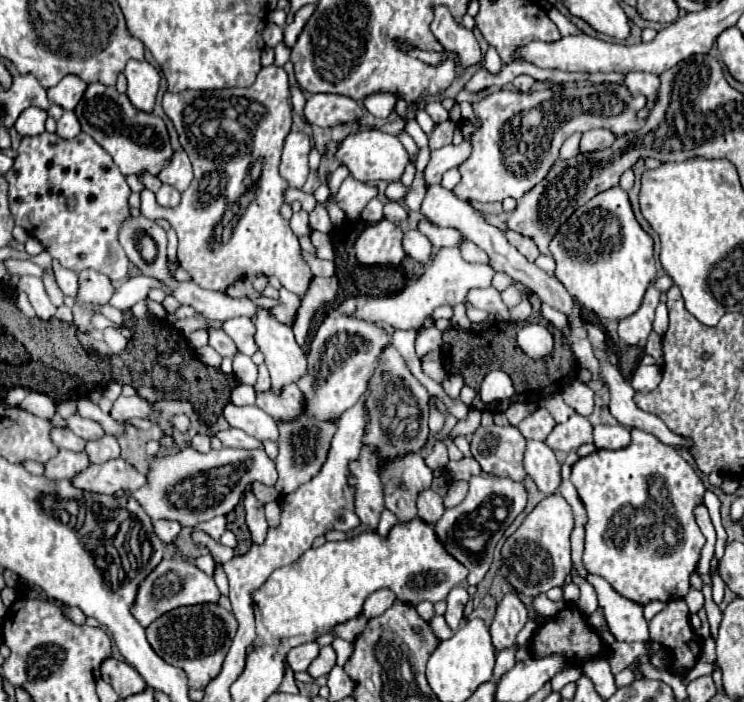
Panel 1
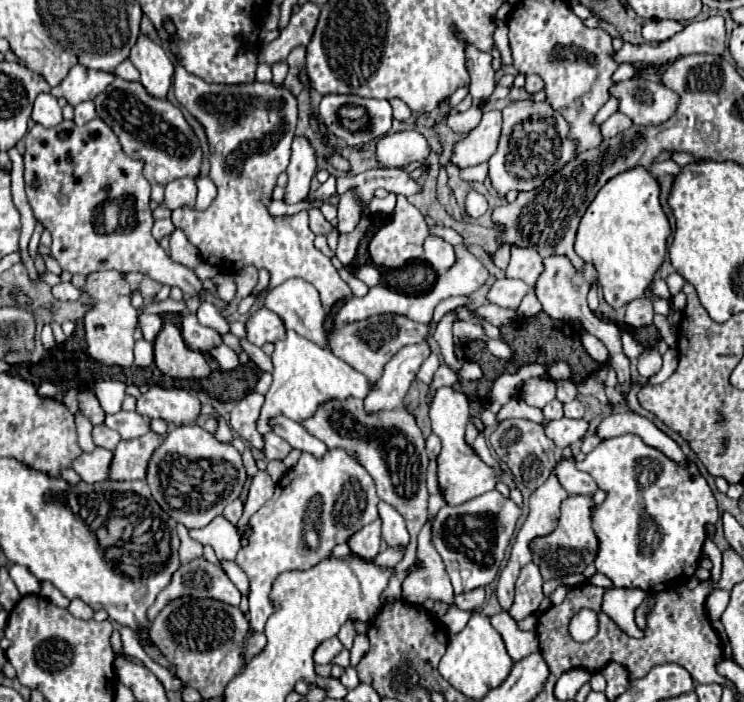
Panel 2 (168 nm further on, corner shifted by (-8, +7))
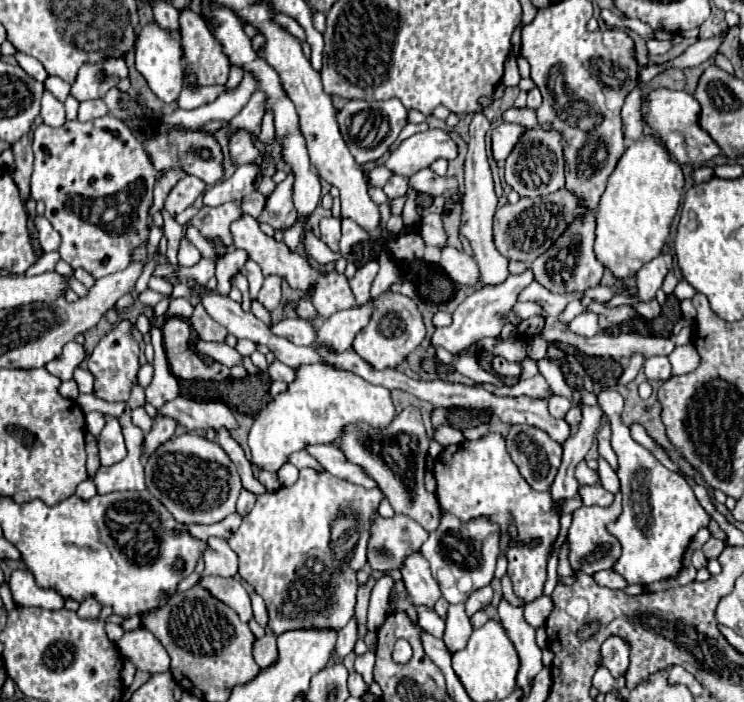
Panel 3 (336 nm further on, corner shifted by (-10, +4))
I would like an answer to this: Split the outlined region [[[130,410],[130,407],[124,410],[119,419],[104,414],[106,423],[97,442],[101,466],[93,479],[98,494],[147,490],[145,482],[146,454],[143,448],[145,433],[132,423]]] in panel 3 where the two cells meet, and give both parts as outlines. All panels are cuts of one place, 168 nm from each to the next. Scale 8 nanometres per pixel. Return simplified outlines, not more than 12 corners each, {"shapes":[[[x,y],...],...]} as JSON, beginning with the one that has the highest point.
{"shapes":[[[130,407],[119,417],[126,458],[100,466],[98,494],[147,490],[145,433]],[[104,414],[97,447],[101,466],[127,455],[119,419]]]}

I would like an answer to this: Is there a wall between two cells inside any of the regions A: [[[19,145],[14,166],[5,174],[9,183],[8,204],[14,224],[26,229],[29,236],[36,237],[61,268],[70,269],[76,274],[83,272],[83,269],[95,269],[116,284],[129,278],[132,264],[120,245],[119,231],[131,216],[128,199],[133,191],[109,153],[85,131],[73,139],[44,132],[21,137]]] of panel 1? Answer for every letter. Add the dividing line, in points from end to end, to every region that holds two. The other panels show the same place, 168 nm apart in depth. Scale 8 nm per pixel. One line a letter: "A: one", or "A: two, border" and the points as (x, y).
A: one

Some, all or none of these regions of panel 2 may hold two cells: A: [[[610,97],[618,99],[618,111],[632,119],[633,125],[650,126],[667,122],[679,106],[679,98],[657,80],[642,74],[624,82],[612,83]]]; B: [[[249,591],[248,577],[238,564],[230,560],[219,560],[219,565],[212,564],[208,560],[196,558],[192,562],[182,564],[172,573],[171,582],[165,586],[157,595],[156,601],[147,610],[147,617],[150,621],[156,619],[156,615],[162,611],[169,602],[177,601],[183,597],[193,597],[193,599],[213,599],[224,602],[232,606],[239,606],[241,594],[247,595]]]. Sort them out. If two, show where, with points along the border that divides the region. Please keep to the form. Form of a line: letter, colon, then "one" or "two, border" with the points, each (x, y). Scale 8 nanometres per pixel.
A: one
B: two, border (220, 565), (221, 569), (241, 593)

